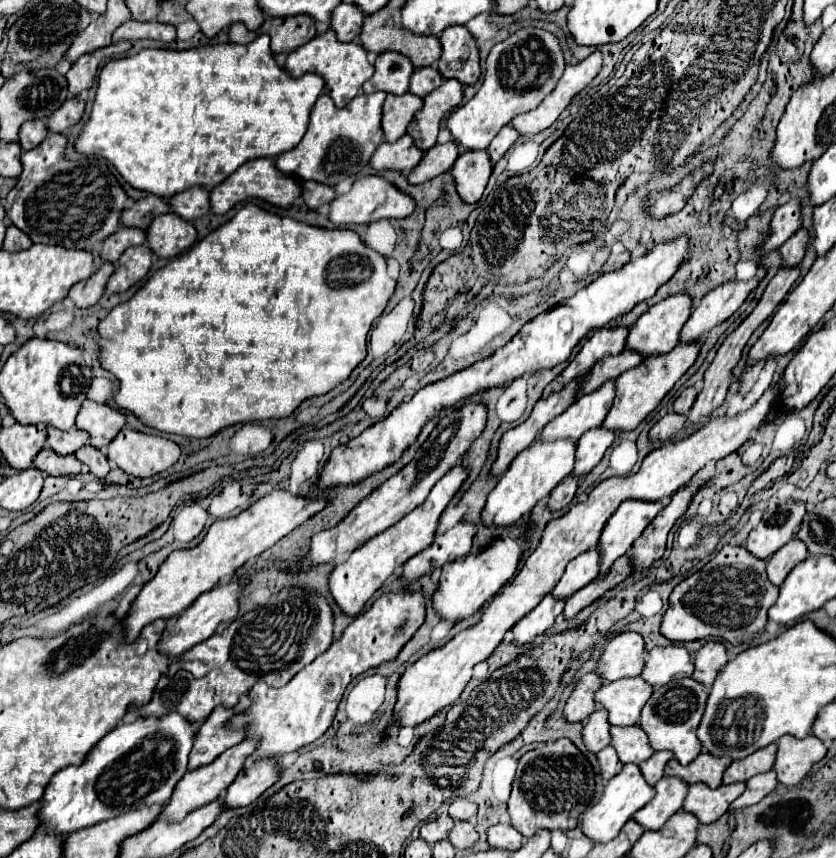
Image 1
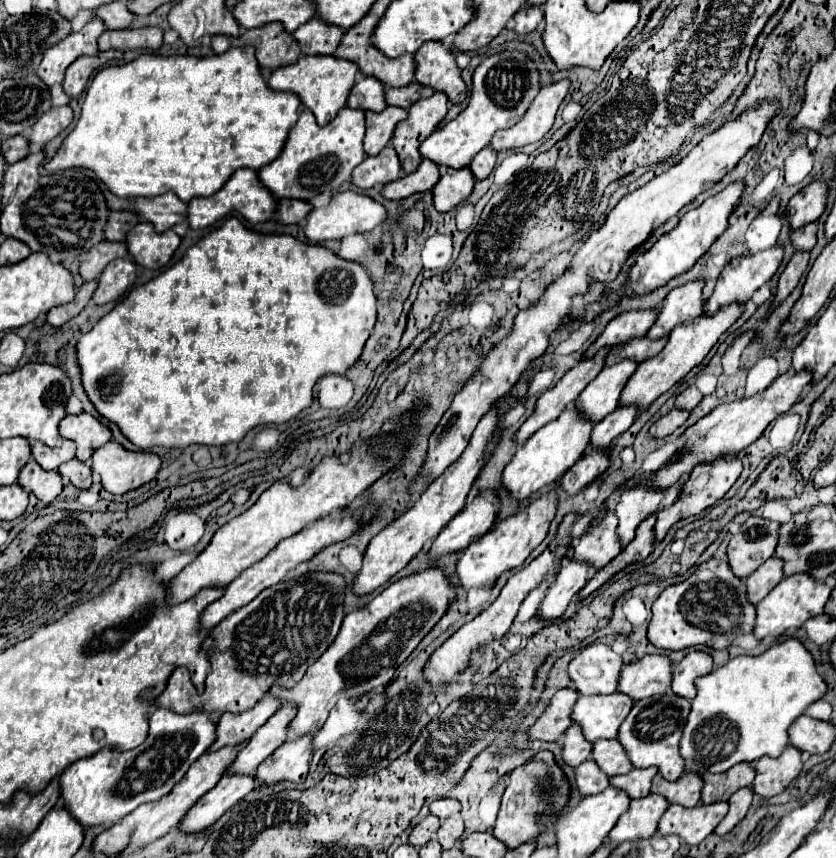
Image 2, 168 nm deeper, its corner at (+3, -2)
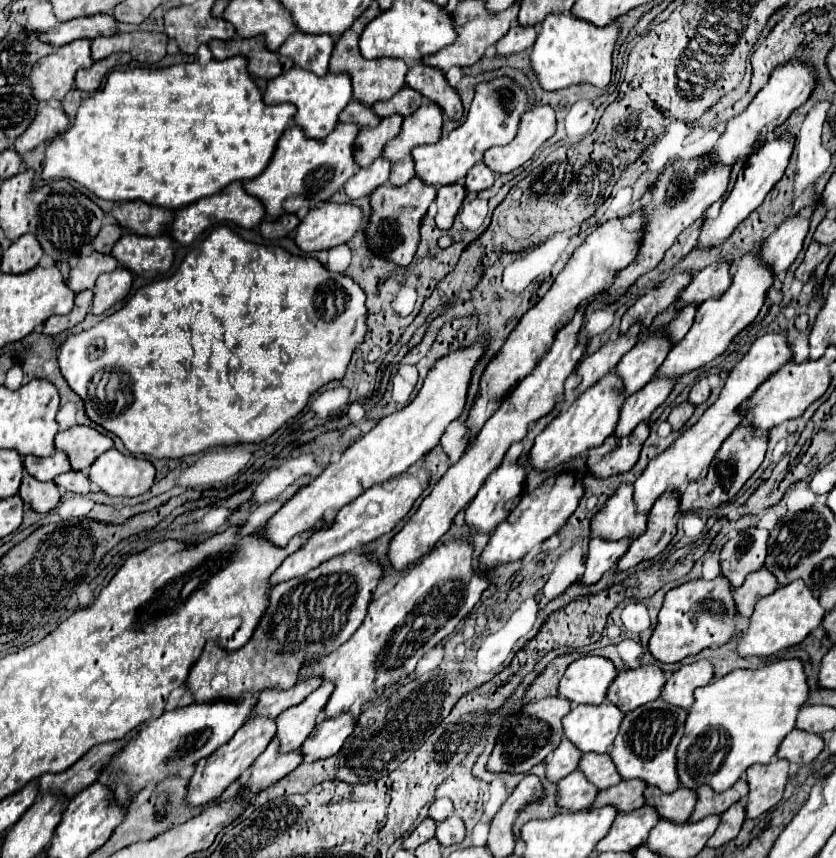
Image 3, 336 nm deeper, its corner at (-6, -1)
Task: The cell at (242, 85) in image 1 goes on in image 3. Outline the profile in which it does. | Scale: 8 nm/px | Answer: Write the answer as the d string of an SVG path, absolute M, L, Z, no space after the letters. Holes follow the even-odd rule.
M244 58L208 64L174 64L170 68L114 70L106 84L82 100L76 120L46 146L42 180L74 180L94 196L110 202L142 200L150 206L178 210L224 190L230 182L252 180L264 170L282 132L292 124L292 104L266 106L262 92L248 74Z

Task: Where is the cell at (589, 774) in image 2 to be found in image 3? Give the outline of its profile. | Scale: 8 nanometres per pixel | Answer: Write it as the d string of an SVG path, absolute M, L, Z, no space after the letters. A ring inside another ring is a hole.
M574 770L558 782L556 794L556 806L562 812L580 812L594 802L598 790L592 784L584 782L584 776Z

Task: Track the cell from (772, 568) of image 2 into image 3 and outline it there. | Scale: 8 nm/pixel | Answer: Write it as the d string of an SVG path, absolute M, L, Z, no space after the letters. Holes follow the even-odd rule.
M758 570L746 576L744 584L734 590L734 602L736 602L736 612L744 618L750 618L752 606L756 604L758 598L764 598L776 590L776 578L768 574L768 570Z

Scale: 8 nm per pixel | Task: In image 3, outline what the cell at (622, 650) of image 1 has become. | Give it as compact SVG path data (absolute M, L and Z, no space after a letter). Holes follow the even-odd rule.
M582 656L572 662L560 684L558 696L568 698L570 704L602 704L606 700L608 684L616 678L616 668L602 656Z

